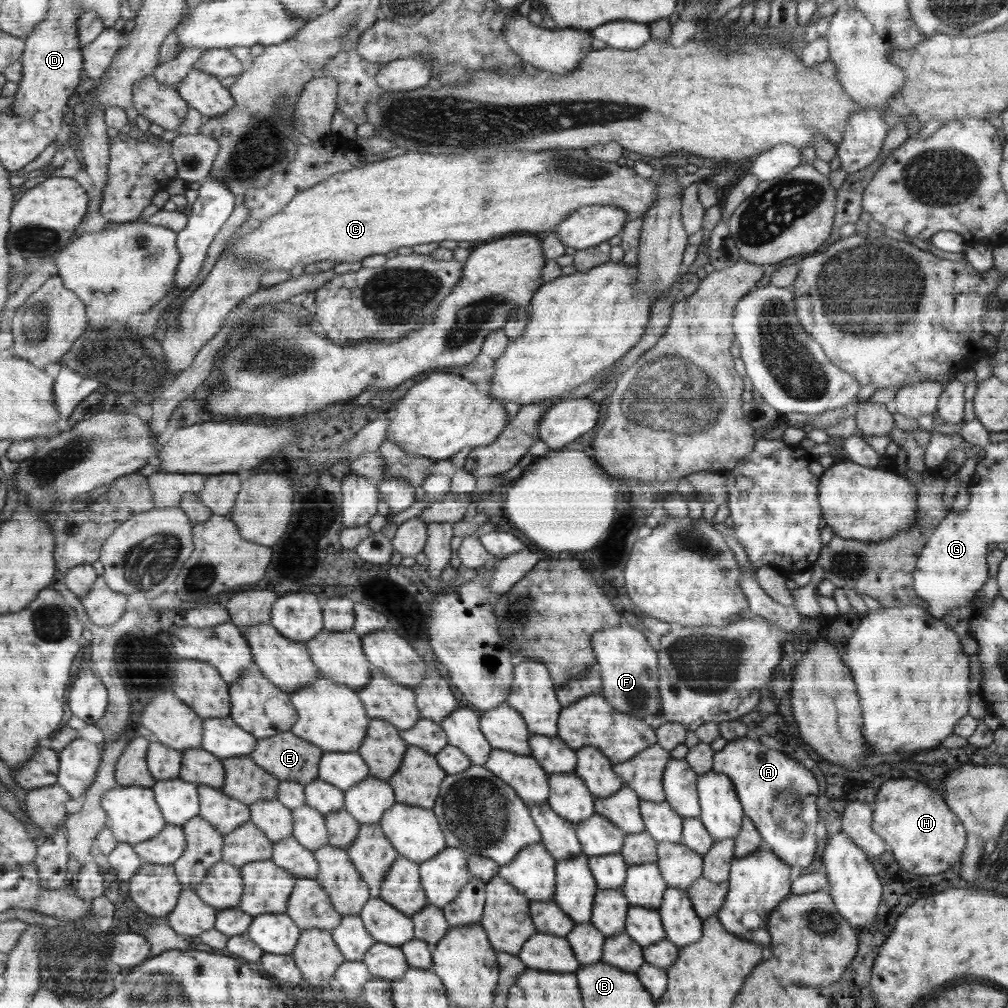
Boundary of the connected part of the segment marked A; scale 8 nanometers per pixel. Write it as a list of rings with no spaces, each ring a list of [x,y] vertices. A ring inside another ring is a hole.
[[[750,736],[727,741],[713,757],[713,772],[726,774],[734,785],[745,815],[763,838],[764,847],[781,857],[786,864],[808,866],[816,854],[816,796],[818,784],[810,770],[794,758],[764,746]]]

